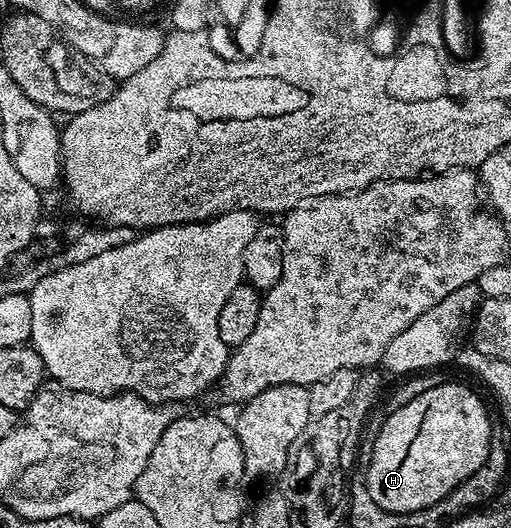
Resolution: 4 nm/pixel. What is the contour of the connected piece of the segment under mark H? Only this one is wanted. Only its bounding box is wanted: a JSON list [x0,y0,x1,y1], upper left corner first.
[368,384,492,512]

